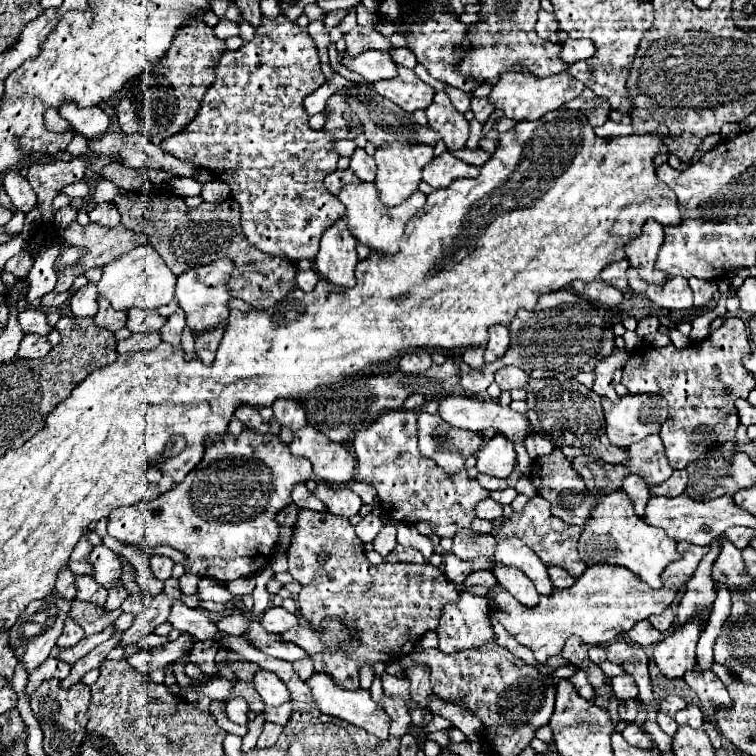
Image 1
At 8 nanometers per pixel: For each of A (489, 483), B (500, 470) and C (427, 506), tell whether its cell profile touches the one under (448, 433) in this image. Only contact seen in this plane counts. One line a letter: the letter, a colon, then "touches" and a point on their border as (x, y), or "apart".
A: apart
B: touches (480, 447)
C: touches (430, 458)

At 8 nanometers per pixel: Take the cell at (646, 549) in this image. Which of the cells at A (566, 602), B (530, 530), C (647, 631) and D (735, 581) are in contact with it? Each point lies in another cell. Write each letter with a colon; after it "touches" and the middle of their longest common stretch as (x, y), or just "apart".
A: touches (639, 575)
B: touches (577, 549)
C: apart
D: apart

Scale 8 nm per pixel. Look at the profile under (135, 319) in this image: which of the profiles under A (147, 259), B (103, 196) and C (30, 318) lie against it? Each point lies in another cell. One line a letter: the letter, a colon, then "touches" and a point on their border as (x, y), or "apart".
A: touches (142, 308)
B: apart
C: apart

